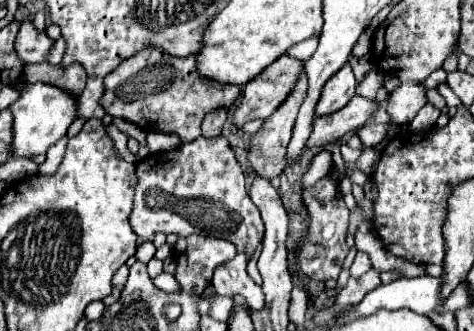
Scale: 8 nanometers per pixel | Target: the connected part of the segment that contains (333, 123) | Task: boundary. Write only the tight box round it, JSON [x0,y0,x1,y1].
[308,94,378,146]

